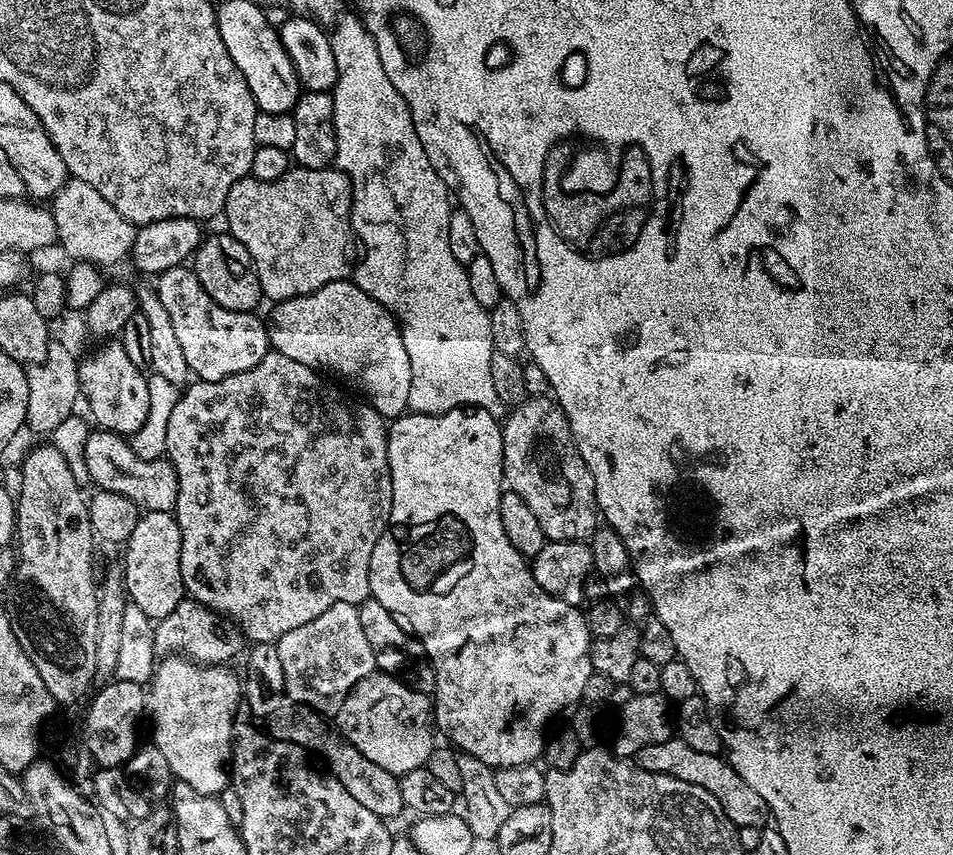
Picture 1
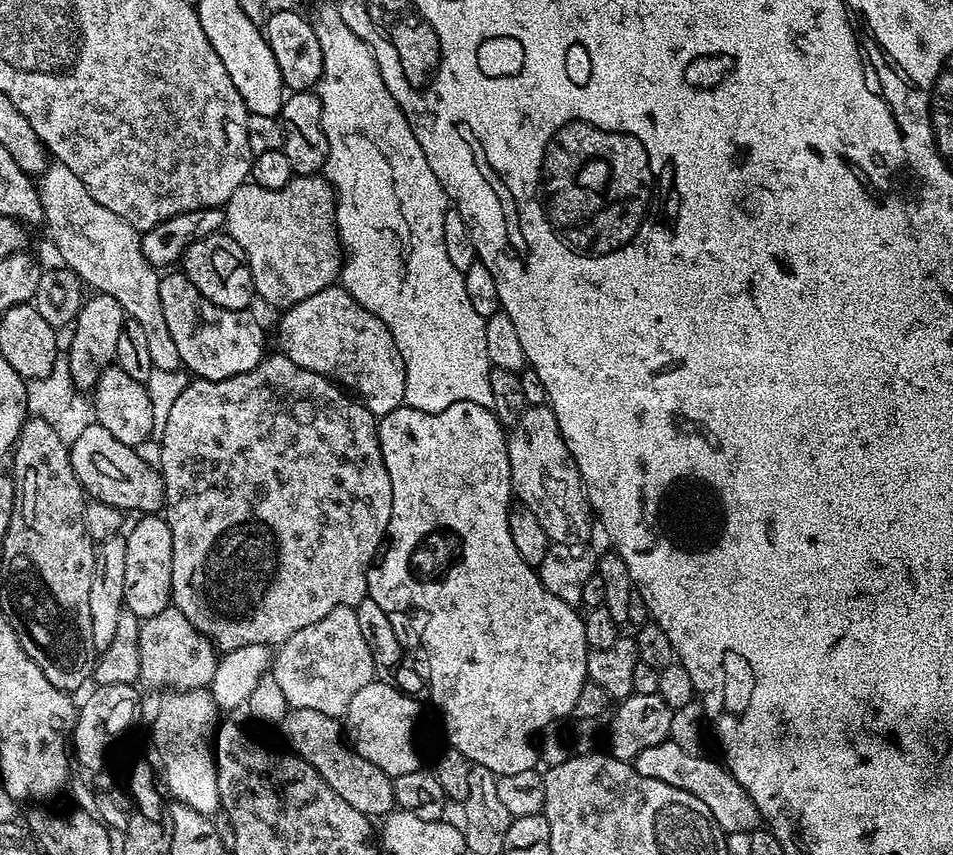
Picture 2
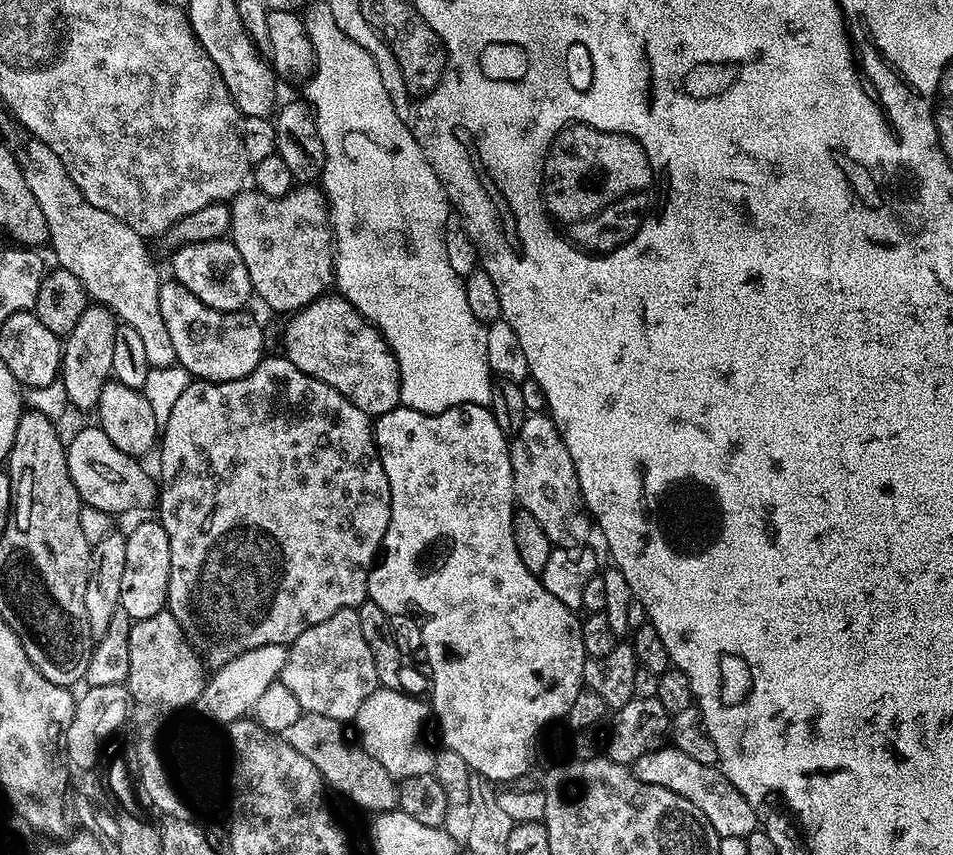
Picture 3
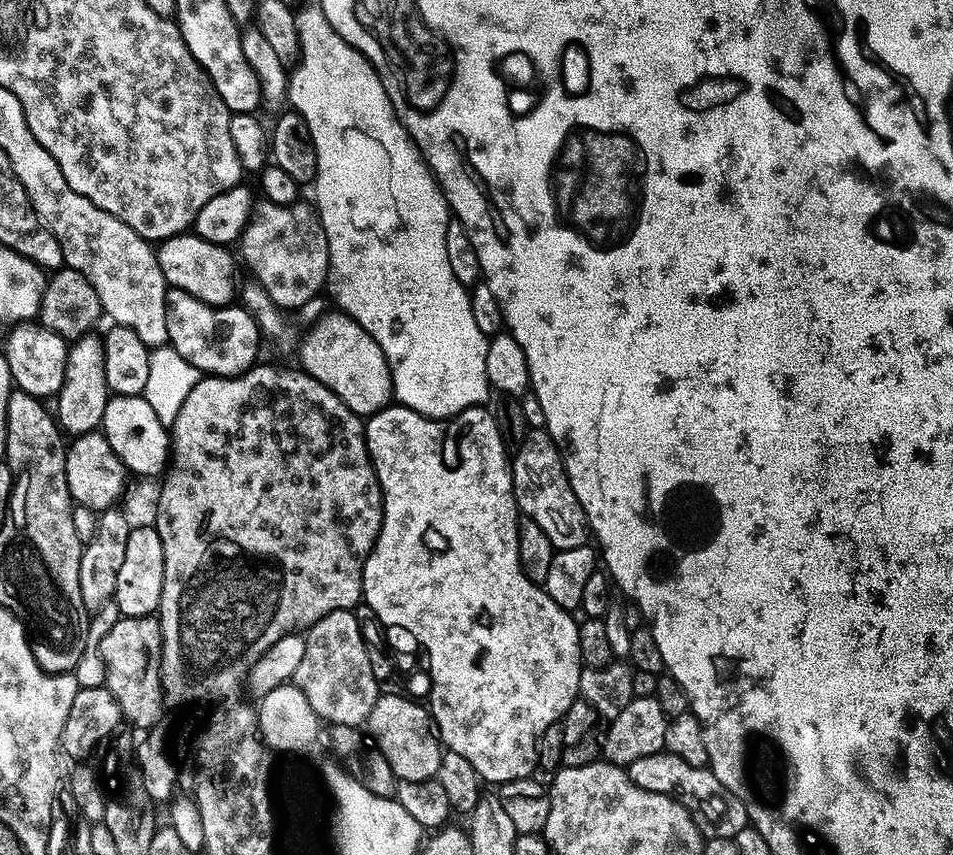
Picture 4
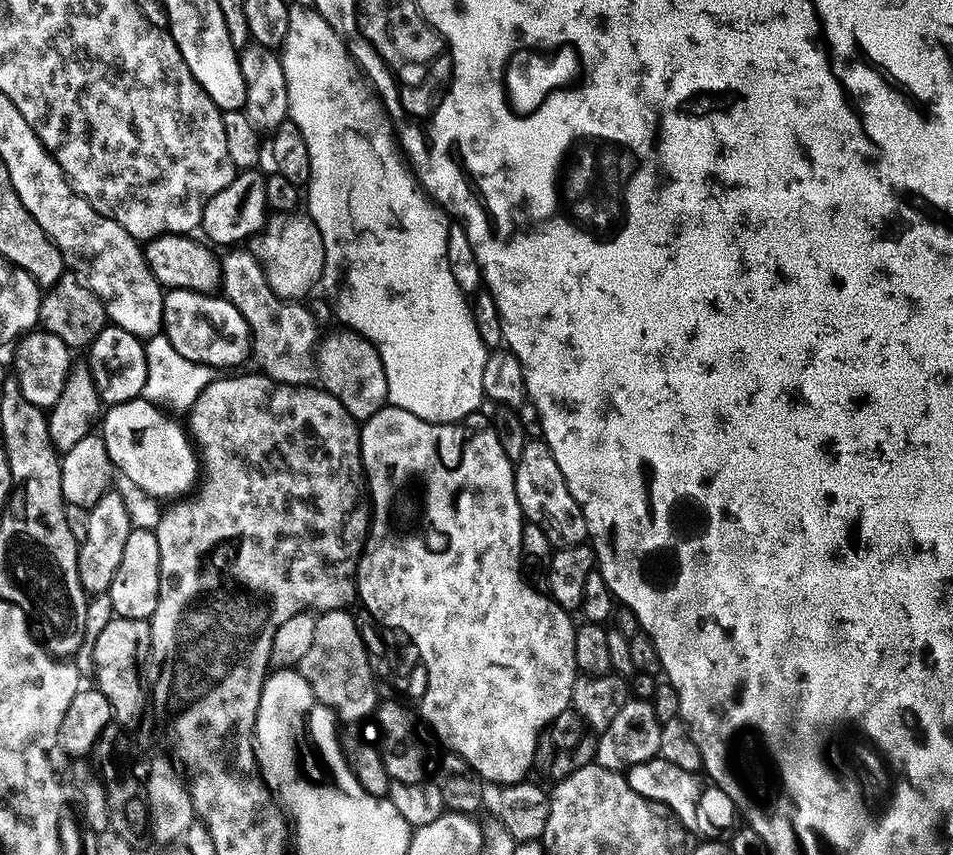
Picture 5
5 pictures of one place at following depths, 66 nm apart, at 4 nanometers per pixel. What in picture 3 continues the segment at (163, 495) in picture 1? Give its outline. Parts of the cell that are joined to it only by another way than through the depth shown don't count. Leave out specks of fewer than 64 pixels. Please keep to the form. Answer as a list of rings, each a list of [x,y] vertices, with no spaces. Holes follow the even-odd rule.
[[[98,426],[84,428],[66,444],[68,453],[68,469],[70,478],[78,490],[81,501],[94,510],[102,510],[109,514],[116,512],[132,512],[136,507],[144,508],[155,501],[158,496],[154,480],[148,477],[141,461],[135,456],[126,454],[106,438],[104,431]]]

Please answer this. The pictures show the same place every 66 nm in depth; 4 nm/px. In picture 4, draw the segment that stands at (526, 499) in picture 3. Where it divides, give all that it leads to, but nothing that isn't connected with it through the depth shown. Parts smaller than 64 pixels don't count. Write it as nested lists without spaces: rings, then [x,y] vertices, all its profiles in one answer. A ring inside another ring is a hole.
[[[544,428],[528,430],[523,442],[511,457],[510,467],[512,493],[517,509],[534,522],[538,522],[538,526],[542,526],[542,531],[545,532],[546,538],[550,538],[553,548],[559,550],[589,543],[588,519],[578,498],[572,492],[561,449],[552,441],[552,435],[548,431]]]

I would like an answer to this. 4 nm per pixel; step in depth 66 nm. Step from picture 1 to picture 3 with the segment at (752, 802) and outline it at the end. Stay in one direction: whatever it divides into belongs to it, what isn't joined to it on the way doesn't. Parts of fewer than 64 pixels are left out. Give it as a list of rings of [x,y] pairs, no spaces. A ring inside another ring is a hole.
[[[671,746],[642,754],[642,758],[638,758],[630,767],[638,782],[646,782],[650,786],[666,786],[666,790],[674,790],[674,794],[682,794],[682,798],[694,802],[694,806],[706,814],[710,826],[714,826],[720,837],[747,838],[751,832],[757,831],[758,821],[750,802],[738,794],[734,785],[720,773],[719,767],[694,762],[694,758],[687,757],[682,754],[682,750]]]

